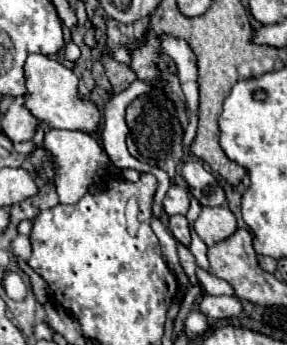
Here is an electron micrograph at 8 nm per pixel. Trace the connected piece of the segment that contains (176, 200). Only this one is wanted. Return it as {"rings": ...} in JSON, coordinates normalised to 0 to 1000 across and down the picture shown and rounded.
{"rings":[[[596,539],[575,580],[568,580],[568,603],[589,626],[652,620],[652,609],[659,609],[659,557],[631,539]]]}

